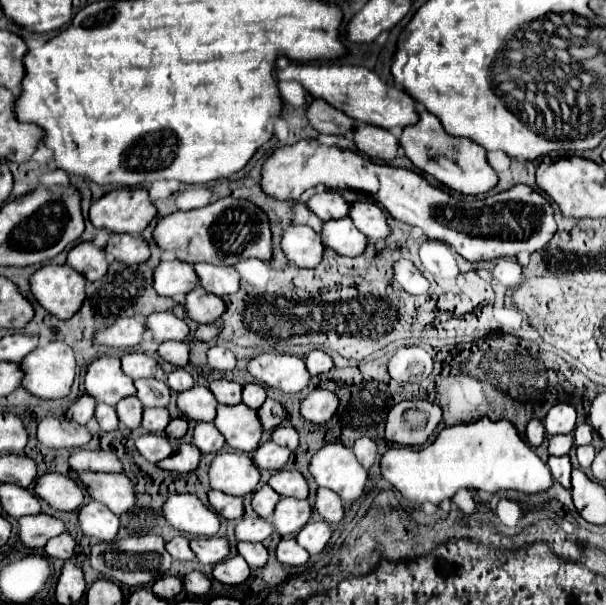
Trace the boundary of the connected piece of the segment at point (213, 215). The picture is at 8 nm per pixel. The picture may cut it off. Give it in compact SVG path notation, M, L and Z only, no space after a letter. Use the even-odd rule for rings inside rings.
M224 197L206 207L176 211L158 221L154 241L166 251L174 251L180 261L190 265L206 261L212 265L236 265L240 259L256 257L272 261L272 233L266 213L246 199Z

